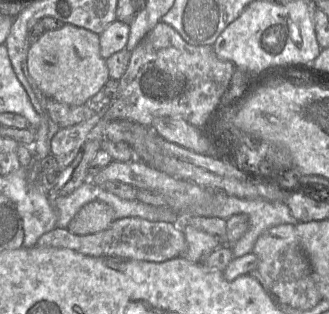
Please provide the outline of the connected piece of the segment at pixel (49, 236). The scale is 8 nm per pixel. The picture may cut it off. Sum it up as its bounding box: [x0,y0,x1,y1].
[36,217,186,263]

